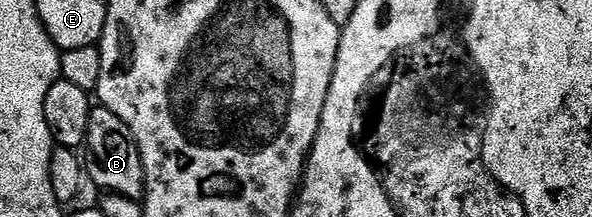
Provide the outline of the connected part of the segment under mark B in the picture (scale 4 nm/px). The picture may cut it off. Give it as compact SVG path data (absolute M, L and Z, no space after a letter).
M101 106L95 107L90 115L84 143L84 168L88 177L103 193L123 196L128 200L141 201L146 195L146 175L144 162L140 158L140 150L136 146L134 136L116 114L112 114Z

